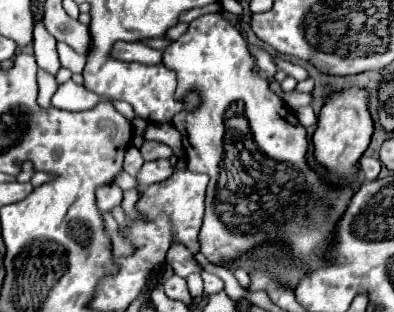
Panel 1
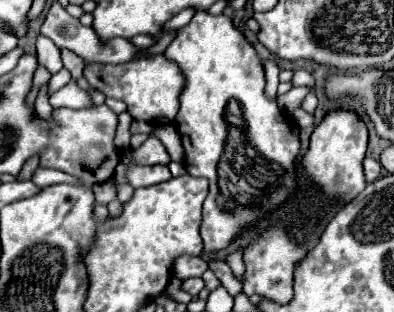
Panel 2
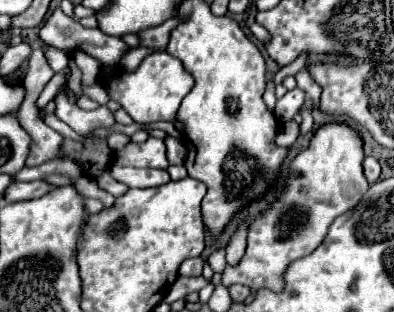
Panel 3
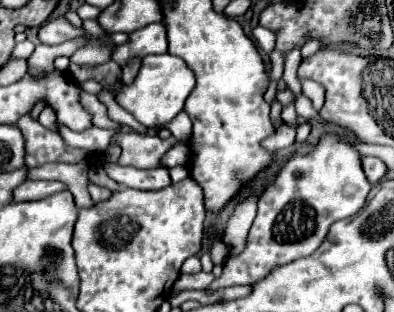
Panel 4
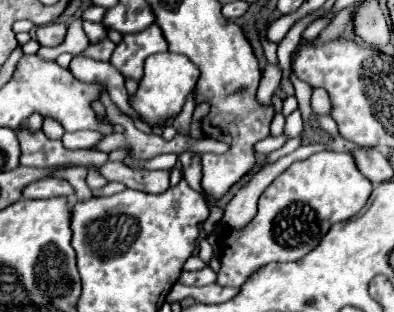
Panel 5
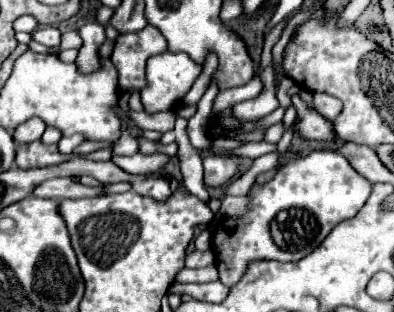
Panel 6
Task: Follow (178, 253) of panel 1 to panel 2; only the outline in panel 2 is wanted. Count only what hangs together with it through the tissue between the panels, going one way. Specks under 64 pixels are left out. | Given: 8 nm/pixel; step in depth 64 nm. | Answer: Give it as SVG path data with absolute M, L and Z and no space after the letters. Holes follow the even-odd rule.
M176 256L174 262L174 276L180 280L186 280L190 276L202 276L208 268L208 262L204 258L192 258L192 256Z

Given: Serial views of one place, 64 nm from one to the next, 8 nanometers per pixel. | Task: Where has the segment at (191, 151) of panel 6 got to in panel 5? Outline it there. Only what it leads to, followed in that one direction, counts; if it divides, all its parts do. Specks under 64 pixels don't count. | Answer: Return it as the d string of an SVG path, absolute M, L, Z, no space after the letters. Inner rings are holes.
M182 152L180 154L180 164L184 170L184 178L188 178L188 182L198 188L198 192L202 192L200 188L200 154L192 154L192 152Z

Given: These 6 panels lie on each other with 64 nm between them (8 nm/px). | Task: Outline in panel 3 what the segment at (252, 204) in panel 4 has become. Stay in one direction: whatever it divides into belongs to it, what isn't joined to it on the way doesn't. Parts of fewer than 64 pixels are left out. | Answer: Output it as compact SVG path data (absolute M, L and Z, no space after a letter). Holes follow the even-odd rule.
M240 226L238 232L232 236L228 248L226 248L226 262L230 266L236 266L240 262L240 258L244 256L244 250L246 250L246 226Z

